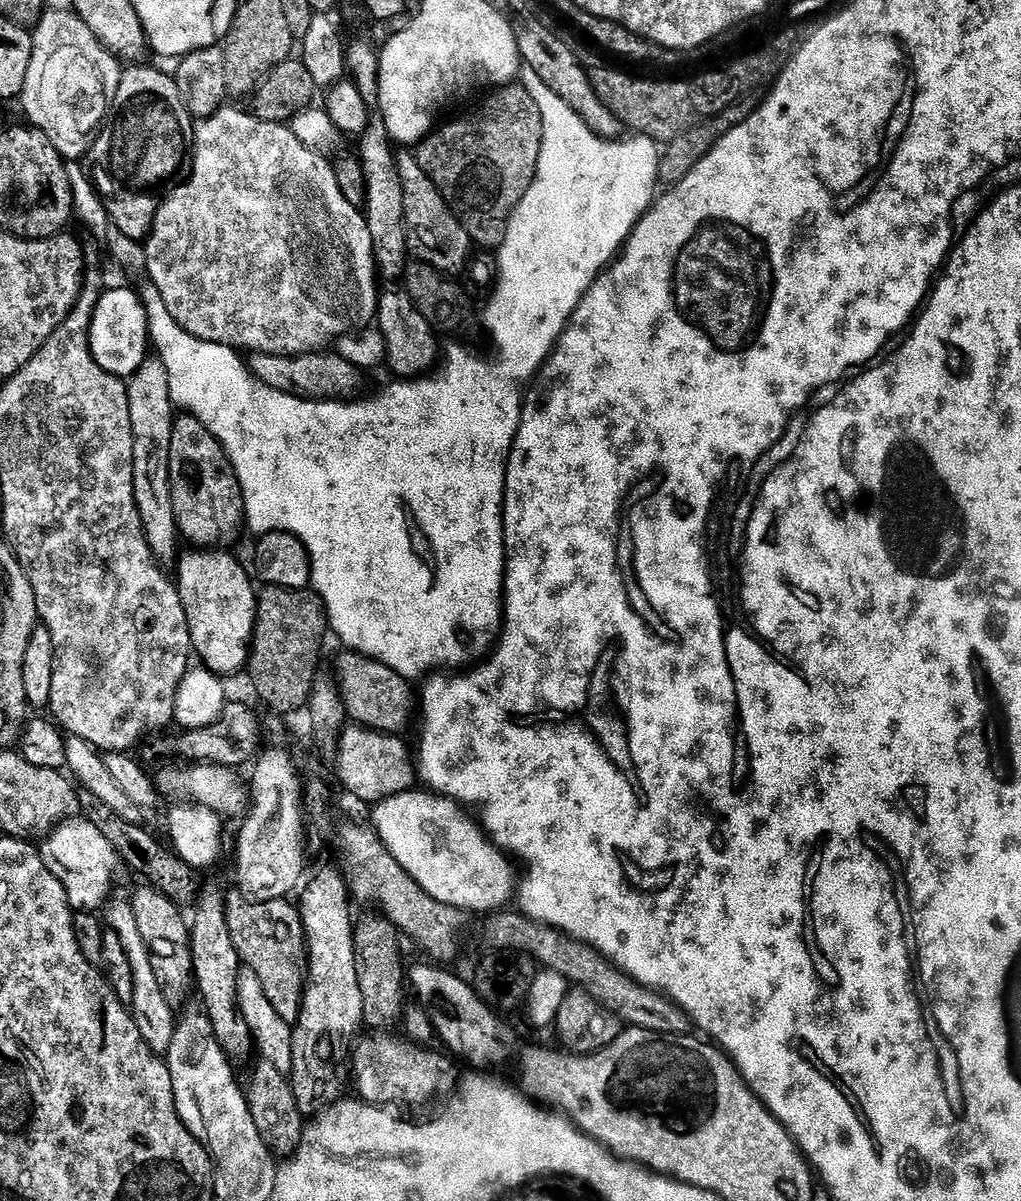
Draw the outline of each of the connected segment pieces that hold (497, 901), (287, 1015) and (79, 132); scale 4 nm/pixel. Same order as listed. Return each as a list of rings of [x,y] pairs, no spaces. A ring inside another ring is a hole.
[[[428,790],[420,791],[391,796],[371,809],[371,827],[376,829],[386,850],[390,850],[402,870],[406,870],[406,874],[410,874],[410,878],[414,878],[414,882],[418,882],[418,886],[430,894],[430,898],[446,906],[463,908],[472,914],[492,912],[502,907],[507,900],[511,901],[518,887],[517,873],[516,876],[512,873],[513,861],[485,836],[483,827],[473,817],[472,821],[470,817],[464,816],[465,809],[456,801]]]
[[[285,898],[276,901],[262,901],[260,903],[257,902],[243,902],[244,904],[235,905],[234,908],[234,919],[232,920],[232,930],[236,938],[236,949],[238,950],[238,954],[240,955],[241,961],[247,967],[252,968],[254,973],[258,974],[258,977],[262,980],[262,987],[266,992],[266,997],[270,1000],[274,1009],[281,1015],[282,1019],[285,1020],[291,1026],[295,1026],[300,1022],[300,1015],[302,1014],[302,1010],[304,1008],[304,997],[305,991],[309,987],[309,954],[308,954],[308,941],[306,939],[306,933],[304,930],[304,918],[303,915],[297,907],[295,903],[291,899]]]
[[[52,10],[45,11],[44,17],[34,25],[34,31],[32,32],[32,58],[30,64],[30,70],[26,76],[26,86],[22,93],[22,101],[28,107],[28,116],[33,125],[39,128],[40,131],[47,134],[52,139],[52,145],[55,146],[60,152],[60,155],[64,157],[65,161],[73,162],[79,158],[87,157],[88,152],[92,148],[94,137],[101,131],[103,120],[107,118],[108,111],[111,110],[112,104],[117,103],[116,95],[120,89],[120,78],[122,75],[122,64],[119,64],[117,53],[109,50],[102,43],[101,40],[94,34],[94,30],[90,30],[90,26],[81,18],[76,15],[75,11],[67,10],[68,12],[52,12]]]

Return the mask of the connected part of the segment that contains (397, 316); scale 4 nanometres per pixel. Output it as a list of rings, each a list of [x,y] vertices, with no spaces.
[[[385,287],[381,291],[374,324],[380,329],[384,339],[387,367],[390,366],[394,371],[400,372],[396,374],[416,378],[437,367],[442,344],[436,341],[436,336],[432,333],[434,325],[431,320],[425,318],[422,310],[418,310],[414,298],[403,287]]]

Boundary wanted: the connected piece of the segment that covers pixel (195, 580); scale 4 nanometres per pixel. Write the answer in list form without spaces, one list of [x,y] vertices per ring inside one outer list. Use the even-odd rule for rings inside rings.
[[[192,550],[180,560],[180,578],[178,587],[181,600],[187,605],[189,630],[192,632],[192,642],[195,651],[204,660],[208,671],[228,678],[231,672],[244,672],[252,638],[256,634],[256,602],[258,599],[257,585],[252,585],[248,572],[231,556],[228,550]]]

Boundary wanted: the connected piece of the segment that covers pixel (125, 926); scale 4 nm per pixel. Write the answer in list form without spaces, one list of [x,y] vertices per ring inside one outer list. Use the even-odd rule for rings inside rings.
[[[113,899],[107,905],[108,916],[107,923],[110,925],[111,931],[121,940],[124,948],[125,961],[128,960],[130,972],[132,974],[132,1004],[130,1000],[130,1008],[133,1016],[136,1017],[136,1025],[144,1038],[154,1046],[159,1045],[158,1042],[167,1041],[172,1038],[176,1029],[177,1015],[173,1003],[167,999],[163,992],[160,976],[154,966],[152,966],[151,950],[144,941],[142,930],[138,928],[138,919],[135,917],[135,910],[131,903],[126,899]]]

